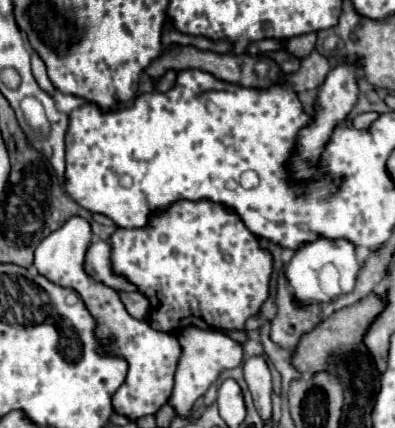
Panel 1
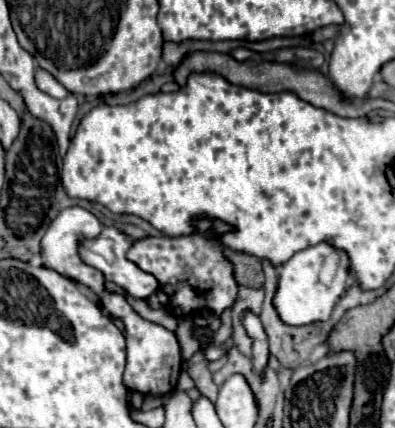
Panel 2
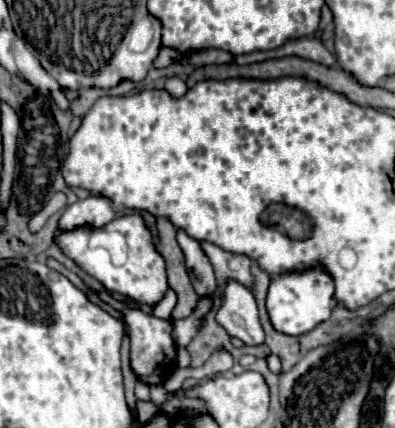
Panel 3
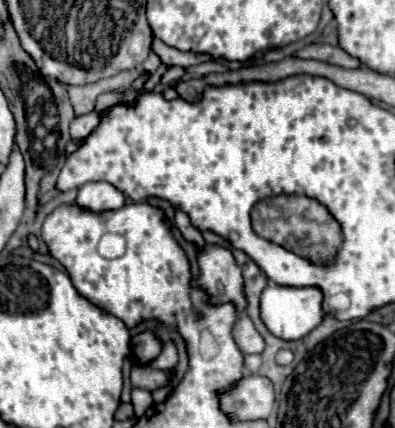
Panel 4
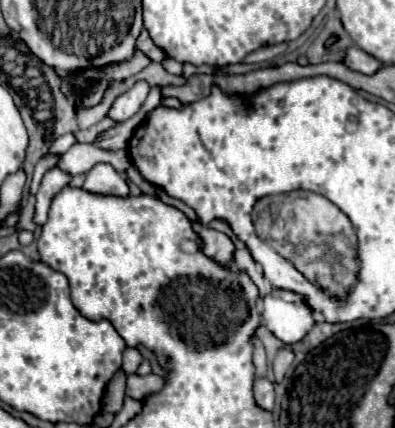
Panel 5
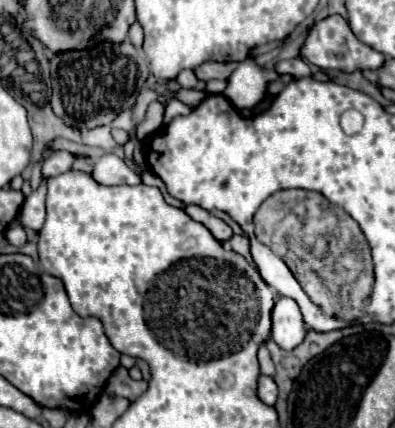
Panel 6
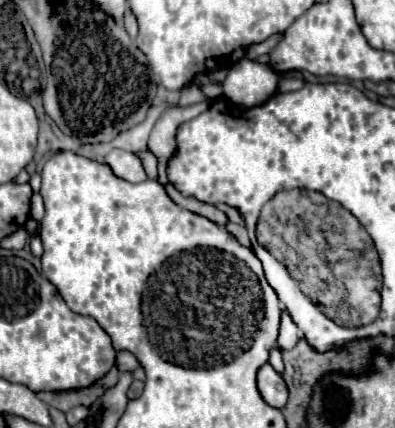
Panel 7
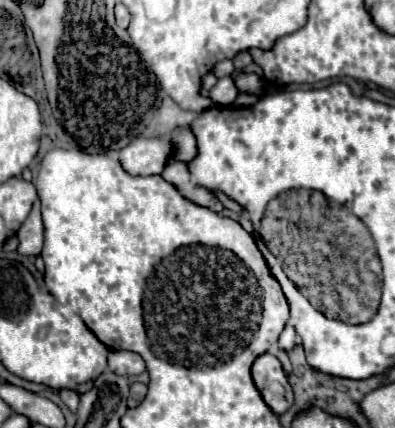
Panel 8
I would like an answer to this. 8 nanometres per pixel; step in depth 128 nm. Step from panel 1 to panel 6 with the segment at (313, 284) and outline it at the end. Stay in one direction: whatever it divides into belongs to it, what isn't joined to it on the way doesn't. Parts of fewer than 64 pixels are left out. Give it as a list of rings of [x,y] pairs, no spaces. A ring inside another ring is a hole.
[[[280,296],[272,308],[272,340],[284,350],[296,348],[306,336],[306,326],[298,304],[292,298]]]

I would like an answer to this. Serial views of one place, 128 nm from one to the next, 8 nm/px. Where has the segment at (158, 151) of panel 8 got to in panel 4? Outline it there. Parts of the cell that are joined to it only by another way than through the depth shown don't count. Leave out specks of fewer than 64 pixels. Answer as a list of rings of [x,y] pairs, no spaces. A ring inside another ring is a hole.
[[[88,182],[78,190],[76,204],[88,208],[90,212],[104,212],[122,208],[126,202],[124,194],[108,182]]]

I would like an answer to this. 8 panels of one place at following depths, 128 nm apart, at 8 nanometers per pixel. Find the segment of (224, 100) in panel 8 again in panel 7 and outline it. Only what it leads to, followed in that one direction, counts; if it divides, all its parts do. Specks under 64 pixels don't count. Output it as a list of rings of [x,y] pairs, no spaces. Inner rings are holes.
[[[210,100],[202,102],[202,104],[192,104],[192,106],[172,106],[168,108],[160,120],[156,122],[150,140],[148,140],[148,150],[152,154],[156,154],[158,158],[158,182],[162,186],[166,186],[166,164],[170,160],[170,156],[176,150],[176,128],[182,122],[188,122],[192,118],[196,118],[198,114],[202,114],[208,108]]]

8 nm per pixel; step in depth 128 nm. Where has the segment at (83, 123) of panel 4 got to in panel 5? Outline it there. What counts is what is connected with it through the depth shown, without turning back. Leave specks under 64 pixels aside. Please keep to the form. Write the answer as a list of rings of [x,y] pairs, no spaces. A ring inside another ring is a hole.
[[[138,80],[130,90],[126,90],[124,94],[120,94],[116,98],[116,102],[108,110],[108,118],[116,120],[116,122],[122,122],[122,120],[132,118],[140,110],[140,106],[144,104],[148,92],[150,92],[148,82]],[[64,134],[64,136],[60,136],[60,138],[56,138],[56,140],[52,142],[50,152],[52,152],[52,154],[64,154],[74,142],[76,142],[76,136],[74,136],[74,134]]]

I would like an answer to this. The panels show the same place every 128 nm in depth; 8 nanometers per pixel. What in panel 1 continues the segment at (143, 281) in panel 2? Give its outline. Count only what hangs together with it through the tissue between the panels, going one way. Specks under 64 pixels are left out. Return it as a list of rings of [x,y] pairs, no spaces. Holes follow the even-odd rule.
[[[92,242],[92,246],[86,252],[86,264],[84,270],[88,272],[88,276],[92,276],[96,282],[108,284],[114,290],[126,290],[132,292],[136,290],[132,284],[128,284],[124,278],[114,276],[112,268],[110,268],[110,244],[108,242]]]

